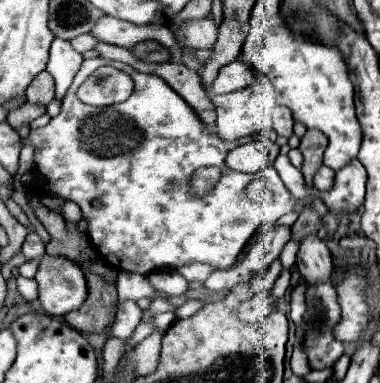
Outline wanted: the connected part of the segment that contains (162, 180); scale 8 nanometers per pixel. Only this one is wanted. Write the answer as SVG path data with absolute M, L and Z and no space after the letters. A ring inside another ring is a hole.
M95 58L95 60L83 60L81 70L77 72L63 104L59 116L55 116L45 128L33 130L27 140L35 148L35 175L31 186L34 196L53 192L61 196L63 200L73 200L81 206L83 218L89 222L87 234L91 238L91 244L97 248L97 252L105 258L107 264L117 266L123 272L131 274L151 274L157 268L181 268L187 264L209 264L215 270L227 270L237 262L237 256L249 242L249 238L255 234L255 230L263 224L263 214L257 210L251 202L245 200L245 186L251 180L269 180L273 178L273 192L283 198L291 198L289 190L277 176L273 166L263 168L257 174L245 174L235 172L227 168L225 158L229 150L237 148L239 144L249 142L251 138L237 138L237 140L221 140L211 128L205 128L205 124L199 120L199 116L173 92L161 78L153 74L143 74L133 70L127 64ZM99 66L113 66L117 70L127 72L133 82L135 90L133 94L115 106L89 106L83 104L77 98L77 88L99 68ZM199 166L217 166L221 168L221 180L201 200L193 200L189 194L189 176ZM91 200L99 200L99 206L93 206Z

